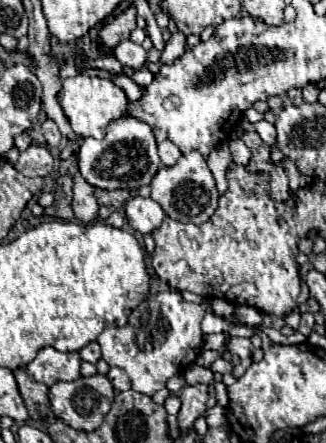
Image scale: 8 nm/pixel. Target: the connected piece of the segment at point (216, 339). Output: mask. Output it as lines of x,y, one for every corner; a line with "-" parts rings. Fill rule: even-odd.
218,333
218,335
204,335
204,341
202,341
202,347
204,349
216,349
216,351
222,351
224,349
224,343
228,341
228,333

